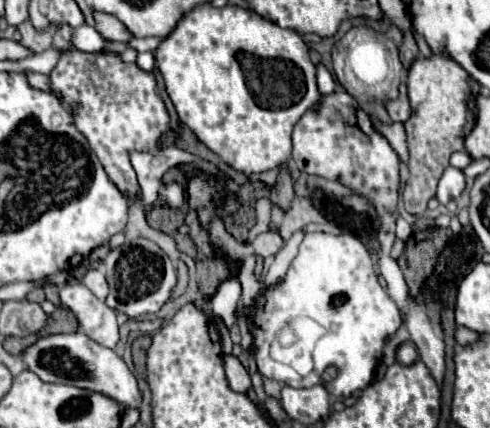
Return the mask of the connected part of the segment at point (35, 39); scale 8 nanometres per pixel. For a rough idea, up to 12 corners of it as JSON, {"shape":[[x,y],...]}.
{"shape":[[30,19],[18,29],[20,43],[32,53],[42,53],[50,47],[56,31],[50,25],[46,31],[34,29]]}

